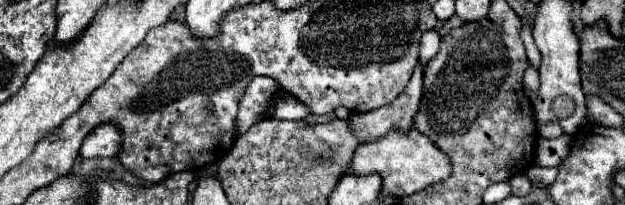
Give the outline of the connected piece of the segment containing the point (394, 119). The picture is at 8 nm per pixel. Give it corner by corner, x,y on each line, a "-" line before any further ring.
423,63
415,67
411,83
405,87
399,99
363,115
353,113
349,119
351,133
359,139
361,145
373,143
385,137
389,131
407,133
409,129
413,129
413,121
421,105
421,95
423,95

